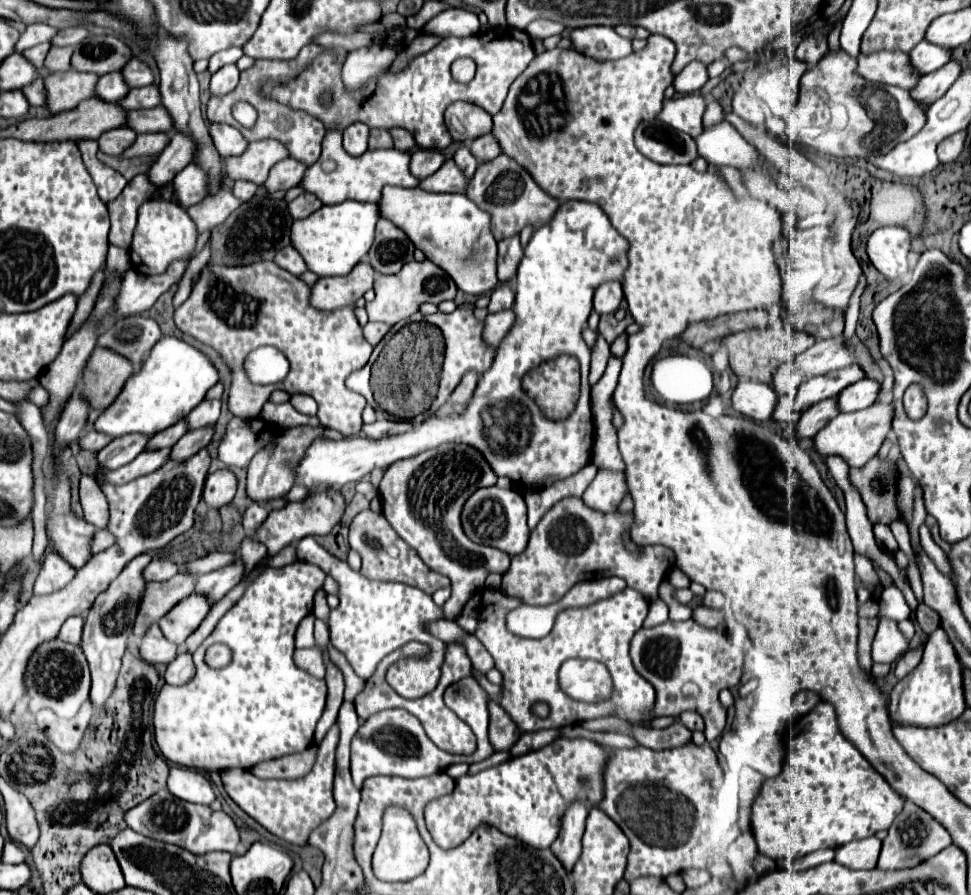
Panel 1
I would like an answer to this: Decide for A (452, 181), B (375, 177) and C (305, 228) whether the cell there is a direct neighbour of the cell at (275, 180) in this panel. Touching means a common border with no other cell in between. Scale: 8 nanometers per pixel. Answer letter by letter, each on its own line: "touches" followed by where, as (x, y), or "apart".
A: apart
B: touches (304, 175)
C: apart

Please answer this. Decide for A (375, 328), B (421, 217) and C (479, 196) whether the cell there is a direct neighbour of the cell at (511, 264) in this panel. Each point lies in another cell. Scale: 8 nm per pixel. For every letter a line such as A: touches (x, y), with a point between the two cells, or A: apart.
A: apart
B: touches (496, 262)
C: touches (508, 237)

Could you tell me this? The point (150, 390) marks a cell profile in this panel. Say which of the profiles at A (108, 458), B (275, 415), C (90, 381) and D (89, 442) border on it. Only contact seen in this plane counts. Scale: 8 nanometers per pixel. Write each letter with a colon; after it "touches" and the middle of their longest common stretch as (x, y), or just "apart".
A: touches (132, 433)
B: apart
C: touches (121, 390)
D: touches (103, 433)

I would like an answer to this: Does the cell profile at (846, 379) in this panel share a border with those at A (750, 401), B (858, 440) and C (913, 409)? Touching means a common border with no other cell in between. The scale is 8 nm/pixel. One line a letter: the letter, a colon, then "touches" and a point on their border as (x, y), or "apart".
A: touches (775, 410)
B: apart
C: apart

